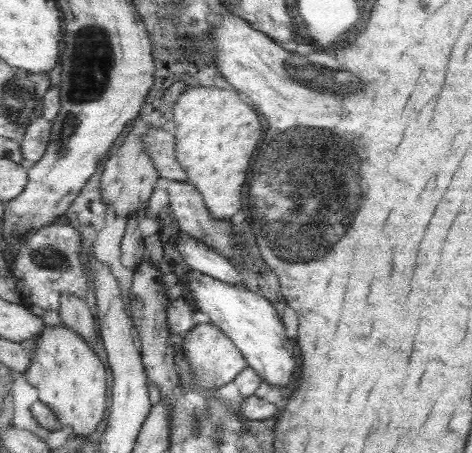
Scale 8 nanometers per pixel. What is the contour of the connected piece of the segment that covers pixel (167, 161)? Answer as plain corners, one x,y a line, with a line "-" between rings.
150,127
140,138
143,150
150,156
151,164
159,177
167,180
185,180
185,173
179,166
174,155
174,140
172,133

